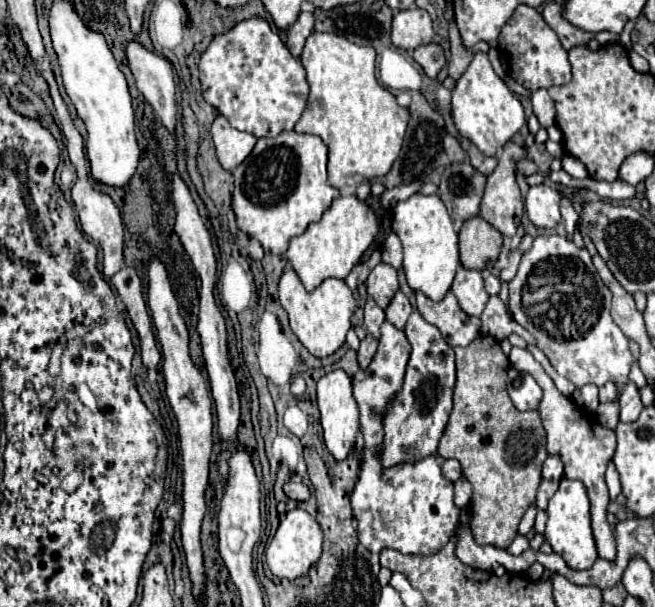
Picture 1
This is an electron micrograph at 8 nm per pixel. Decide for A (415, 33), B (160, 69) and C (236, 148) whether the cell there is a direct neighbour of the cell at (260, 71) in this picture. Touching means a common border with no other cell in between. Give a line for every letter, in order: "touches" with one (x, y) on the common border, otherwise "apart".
A: apart
B: apart
C: touches (235, 127)

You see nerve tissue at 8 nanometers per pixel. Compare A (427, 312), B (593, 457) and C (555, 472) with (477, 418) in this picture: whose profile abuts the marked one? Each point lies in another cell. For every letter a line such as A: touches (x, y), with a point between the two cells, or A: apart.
A: touches (469, 344)
B: touches (545, 432)
C: touches (542, 467)

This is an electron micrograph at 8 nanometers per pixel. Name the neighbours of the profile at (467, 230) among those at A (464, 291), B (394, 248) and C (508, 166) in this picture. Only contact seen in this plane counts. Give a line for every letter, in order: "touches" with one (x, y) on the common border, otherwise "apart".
A: touches (469, 268)
B: apart
C: touches (491, 224)

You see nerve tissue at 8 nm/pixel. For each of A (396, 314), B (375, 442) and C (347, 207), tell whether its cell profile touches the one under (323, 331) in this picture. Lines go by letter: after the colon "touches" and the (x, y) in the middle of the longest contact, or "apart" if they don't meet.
A: apart
B: apart
C: touches (318, 285)

